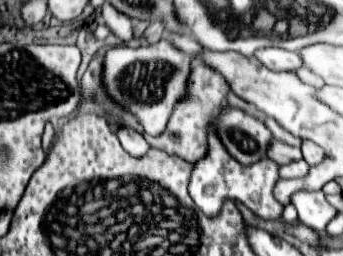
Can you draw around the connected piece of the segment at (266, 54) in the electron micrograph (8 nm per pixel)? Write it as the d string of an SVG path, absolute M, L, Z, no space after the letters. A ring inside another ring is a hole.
M262 48L254 54L262 64L274 70L296 70L302 66L298 52L286 52L280 48Z

